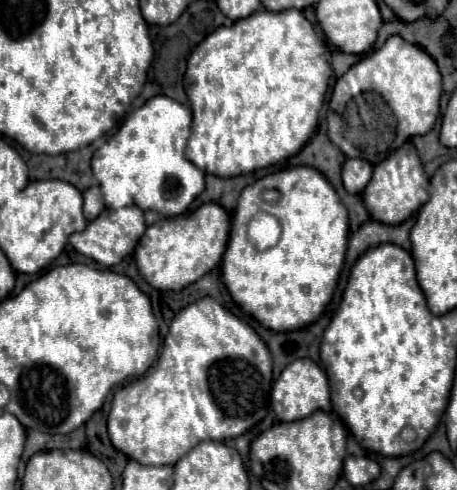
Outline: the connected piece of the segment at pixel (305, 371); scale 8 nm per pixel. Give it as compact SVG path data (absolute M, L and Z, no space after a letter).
M296 359L282 371L272 387L272 409L280 421L298 421L314 411L330 411L330 391L326 373L312 359Z

